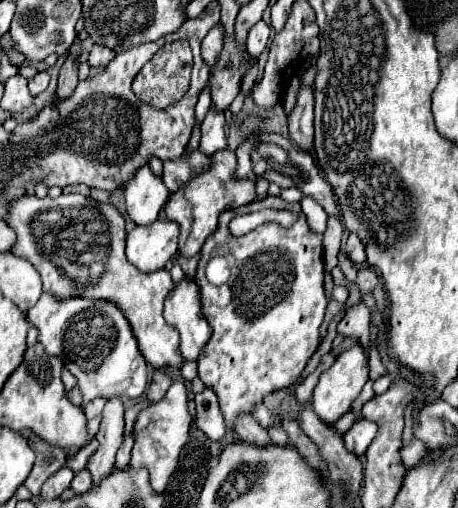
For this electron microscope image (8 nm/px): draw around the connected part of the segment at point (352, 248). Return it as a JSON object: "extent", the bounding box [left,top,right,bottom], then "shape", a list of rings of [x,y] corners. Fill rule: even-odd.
{"extent":[345,233,365,267],"shape":[[[349,233],[347,235],[347,241],[345,241],[345,251],[347,251],[347,257],[353,261],[355,267],[363,265],[365,263],[365,253],[363,253],[363,243],[359,241],[357,235]]]}

